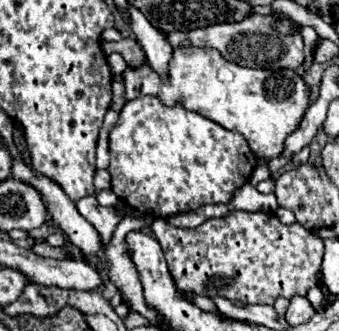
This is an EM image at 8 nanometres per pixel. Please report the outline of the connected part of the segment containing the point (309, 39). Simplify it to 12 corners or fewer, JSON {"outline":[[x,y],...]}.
{"outline":[[302,27],[304,37],[304,63],[308,71],[314,63],[312,51],[320,37],[312,27]]}

